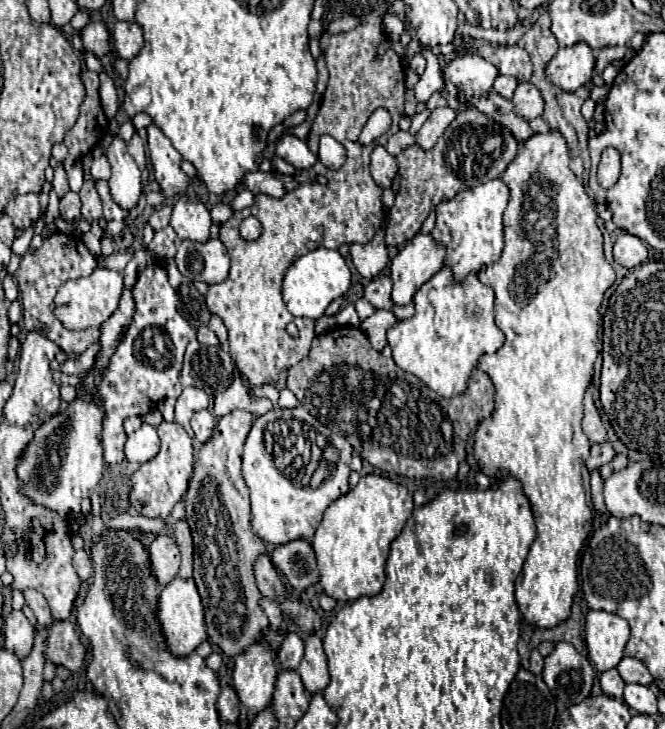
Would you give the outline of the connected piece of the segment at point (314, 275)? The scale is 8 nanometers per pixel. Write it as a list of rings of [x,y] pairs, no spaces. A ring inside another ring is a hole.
[[[319,247],[315,251],[309,251],[307,255],[297,257],[289,265],[285,279],[283,279],[281,295],[283,295],[283,301],[291,315],[319,319],[333,299],[347,293],[349,285],[351,285],[351,271],[349,271],[345,259],[339,255],[339,251]]]

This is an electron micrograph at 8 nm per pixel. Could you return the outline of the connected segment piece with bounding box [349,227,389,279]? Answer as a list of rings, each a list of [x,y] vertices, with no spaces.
[[[381,227],[375,237],[361,245],[361,243],[353,243],[349,247],[349,253],[351,253],[351,261],[355,265],[355,269],[365,277],[365,279],[373,279],[377,277],[385,265],[389,263],[389,255],[387,255],[387,245],[383,241],[383,235],[385,235],[385,229]]]

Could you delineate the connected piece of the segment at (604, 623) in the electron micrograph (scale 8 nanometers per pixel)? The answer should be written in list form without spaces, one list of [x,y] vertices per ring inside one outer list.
[[[589,611],[585,617],[585,643],[589,661],[597,671],[609,671],[619,665],[625,643],[629,639],[629,623],[605,611]]]

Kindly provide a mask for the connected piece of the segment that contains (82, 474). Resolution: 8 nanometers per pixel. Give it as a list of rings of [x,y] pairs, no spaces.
[[[95,397],[95,401],[85,401],[79,405],[77,417],[69,415],[69,411],[59,411],[49,417],[37,433],[33,441],[21,453],[21,461],[17,463],[17,479],[21,481],[21,495],[29,497],[35,505],[45,505],[61,517],[73,519],[79,515],[81,499],[85,499],[99,483],[103,473],[103,401]]]

